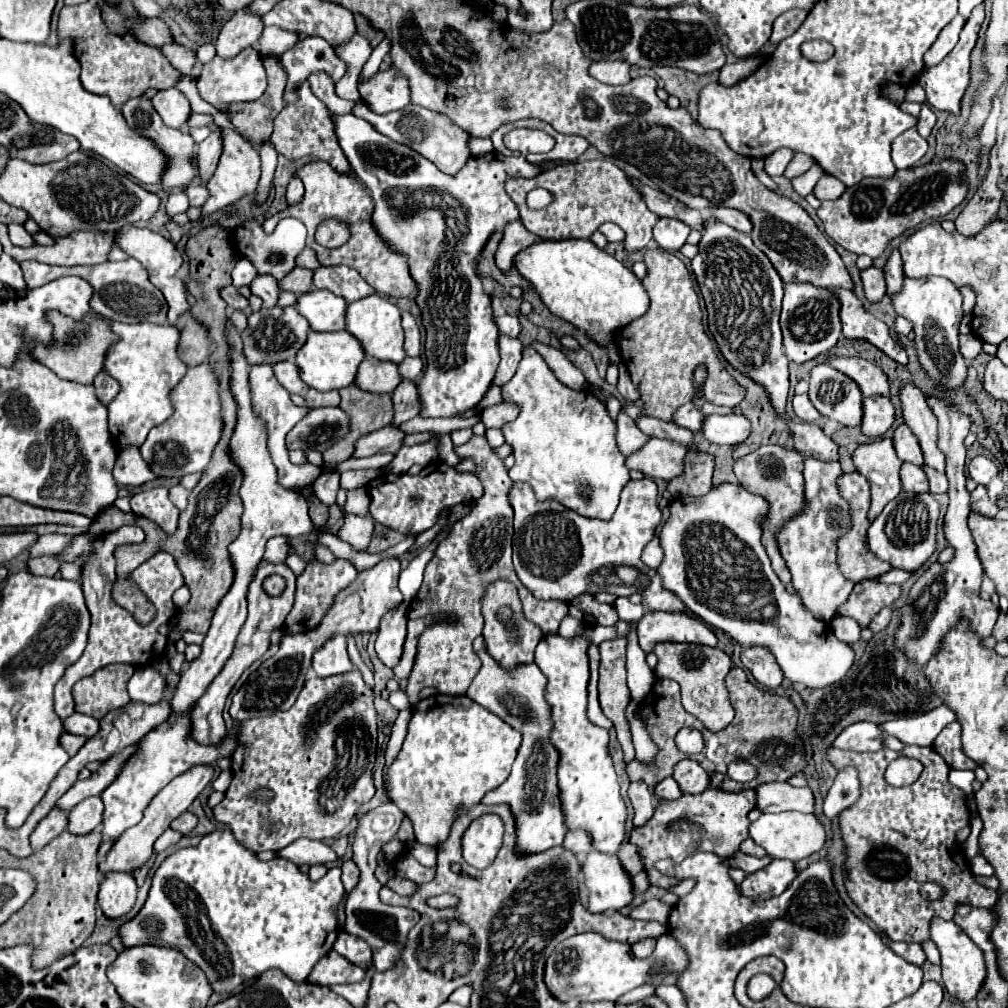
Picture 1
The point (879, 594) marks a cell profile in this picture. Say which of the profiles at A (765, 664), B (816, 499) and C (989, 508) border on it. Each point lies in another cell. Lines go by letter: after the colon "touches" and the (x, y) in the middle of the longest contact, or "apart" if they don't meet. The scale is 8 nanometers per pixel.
A: apart
B: touches (845, 600)
C: apart

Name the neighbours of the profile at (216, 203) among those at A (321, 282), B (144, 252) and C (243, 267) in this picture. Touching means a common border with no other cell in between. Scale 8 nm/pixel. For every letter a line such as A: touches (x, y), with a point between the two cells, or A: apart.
A: apart
B: apart
C: apart

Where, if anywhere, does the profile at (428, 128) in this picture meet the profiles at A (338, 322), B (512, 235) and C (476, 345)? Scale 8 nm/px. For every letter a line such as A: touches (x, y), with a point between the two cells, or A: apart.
A: apart
B: apart
C: touches (409, 147)

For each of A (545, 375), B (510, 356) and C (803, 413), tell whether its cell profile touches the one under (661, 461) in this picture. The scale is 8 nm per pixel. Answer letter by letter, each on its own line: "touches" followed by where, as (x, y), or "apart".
A: touches (626, 464)
B: apart
C: apart

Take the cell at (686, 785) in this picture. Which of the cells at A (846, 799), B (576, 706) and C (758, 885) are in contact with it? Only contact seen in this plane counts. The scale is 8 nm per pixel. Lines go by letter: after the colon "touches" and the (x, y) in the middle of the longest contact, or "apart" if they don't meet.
A: apart
B: apart
C: apart

